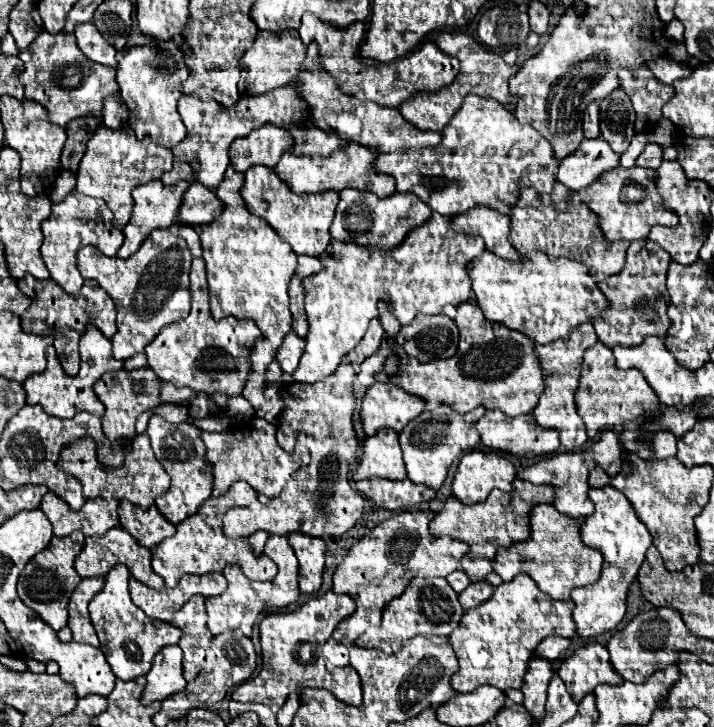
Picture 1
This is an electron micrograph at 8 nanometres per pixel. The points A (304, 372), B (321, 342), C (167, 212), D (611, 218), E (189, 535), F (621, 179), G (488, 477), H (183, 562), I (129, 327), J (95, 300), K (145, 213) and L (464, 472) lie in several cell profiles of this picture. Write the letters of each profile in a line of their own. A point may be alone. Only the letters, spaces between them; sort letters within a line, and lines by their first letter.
A B
C K
D F
E H
G L
I
J

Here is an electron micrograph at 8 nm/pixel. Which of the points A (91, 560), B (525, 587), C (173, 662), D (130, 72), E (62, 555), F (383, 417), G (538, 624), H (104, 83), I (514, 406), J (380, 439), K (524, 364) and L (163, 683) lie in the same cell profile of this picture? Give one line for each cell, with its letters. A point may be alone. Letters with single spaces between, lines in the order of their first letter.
A
B G
C L
D
E
F
H
I K
J

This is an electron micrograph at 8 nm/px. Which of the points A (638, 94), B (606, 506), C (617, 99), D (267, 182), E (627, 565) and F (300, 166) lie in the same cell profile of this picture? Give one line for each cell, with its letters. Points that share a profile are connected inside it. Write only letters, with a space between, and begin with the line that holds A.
A
B E
C
D
F

